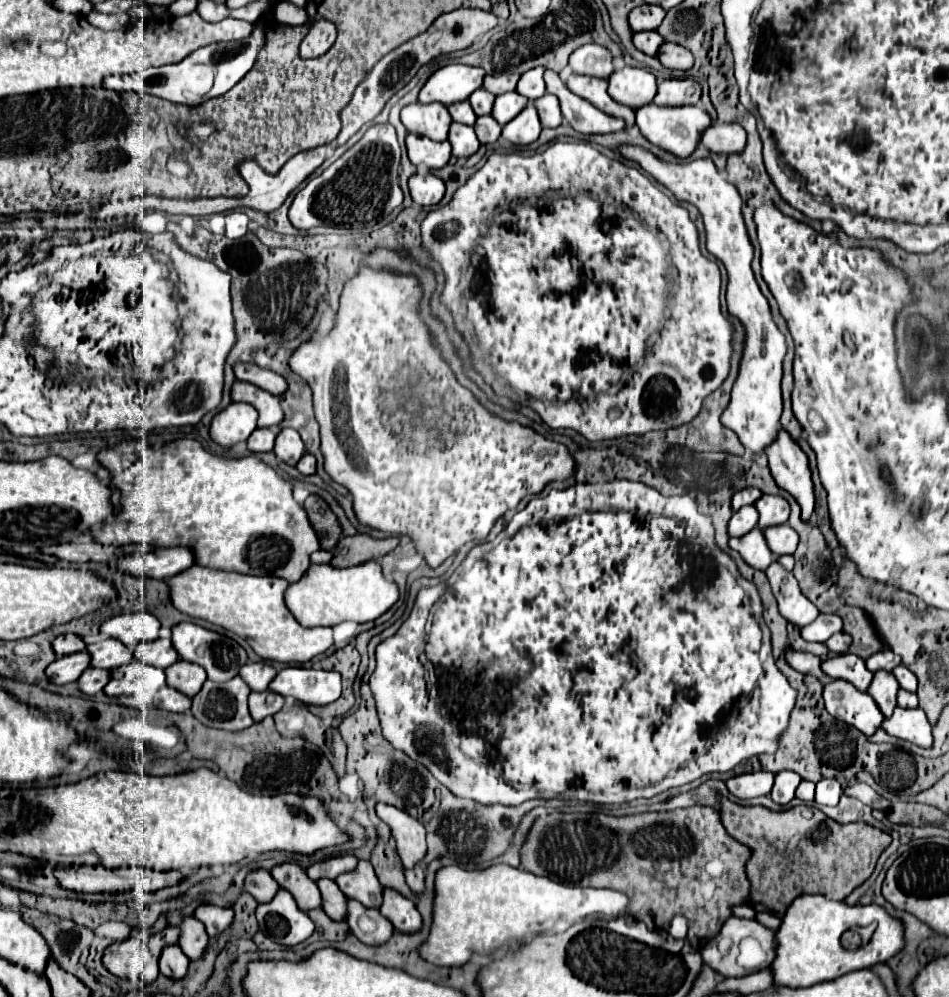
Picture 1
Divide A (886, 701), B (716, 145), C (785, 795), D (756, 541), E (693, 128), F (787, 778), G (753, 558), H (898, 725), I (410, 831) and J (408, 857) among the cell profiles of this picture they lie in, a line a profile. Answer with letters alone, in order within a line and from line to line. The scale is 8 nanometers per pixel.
A
B
C F
D G
E
H
I J

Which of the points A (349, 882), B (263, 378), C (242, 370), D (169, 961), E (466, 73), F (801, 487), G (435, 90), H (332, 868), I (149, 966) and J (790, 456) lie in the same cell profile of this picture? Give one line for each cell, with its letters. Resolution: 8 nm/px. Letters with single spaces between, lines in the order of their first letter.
A
B C
D
E G
F J
H
I

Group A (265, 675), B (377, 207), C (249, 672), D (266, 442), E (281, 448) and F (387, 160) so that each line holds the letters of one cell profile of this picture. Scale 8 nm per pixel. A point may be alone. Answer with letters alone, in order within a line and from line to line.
A C
B F
D
E

